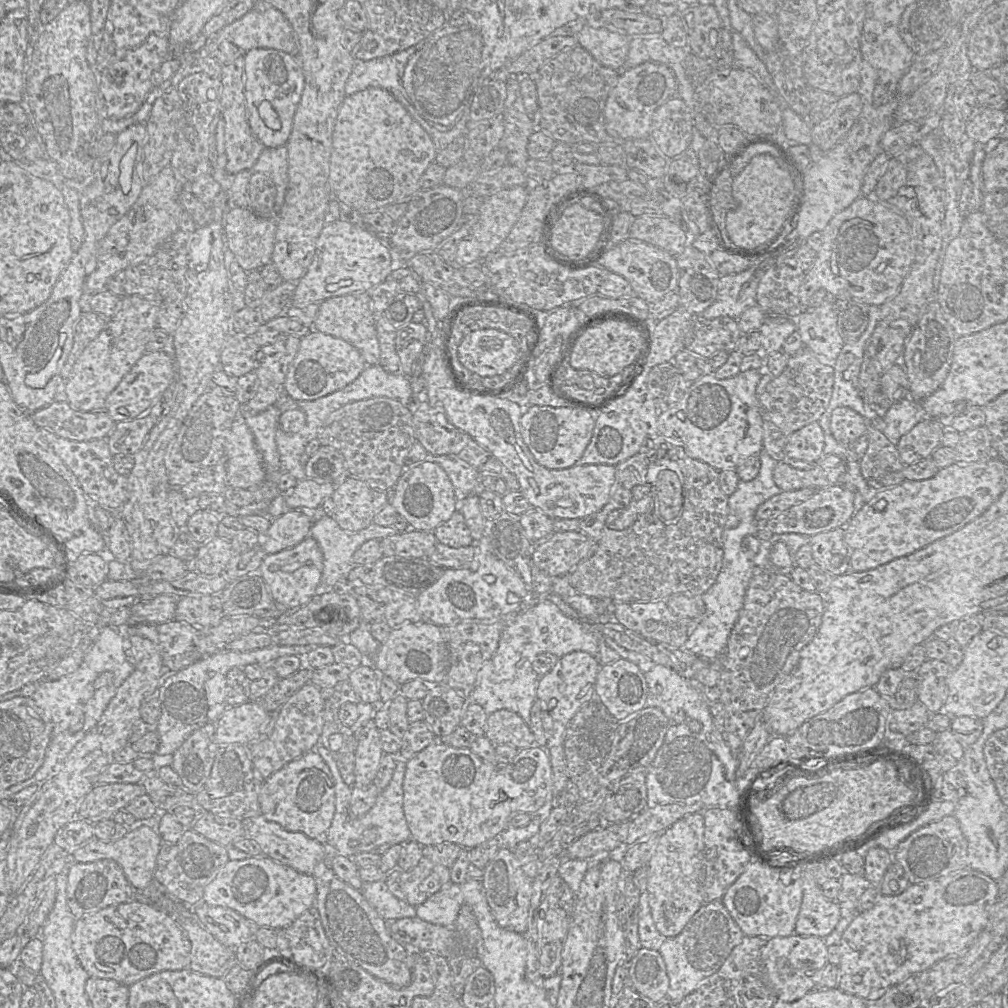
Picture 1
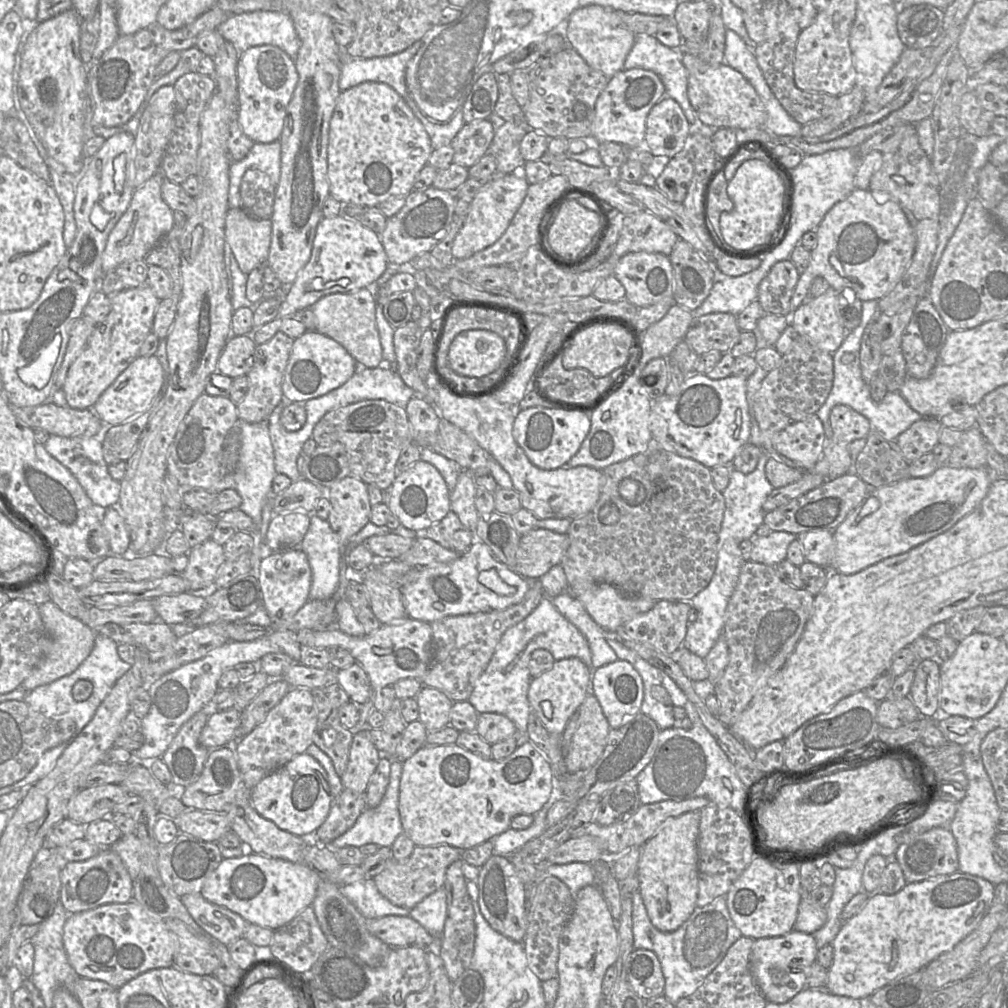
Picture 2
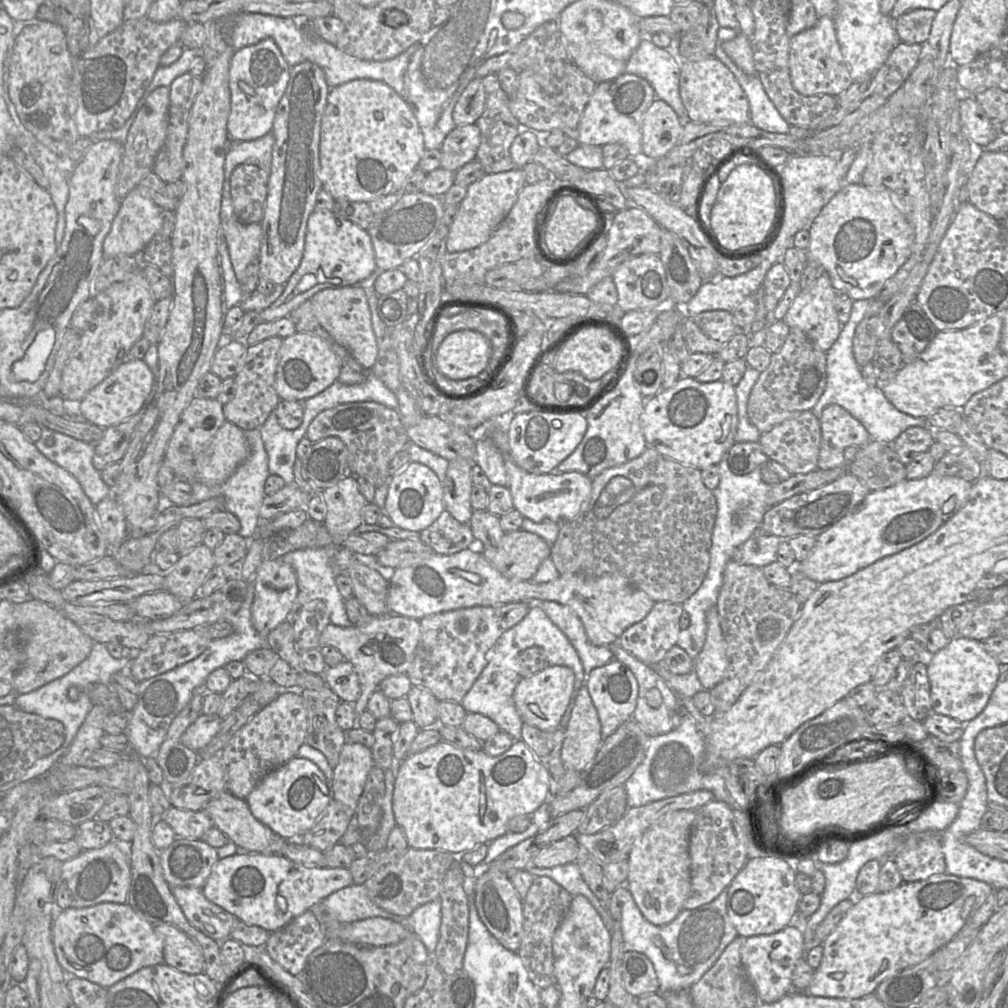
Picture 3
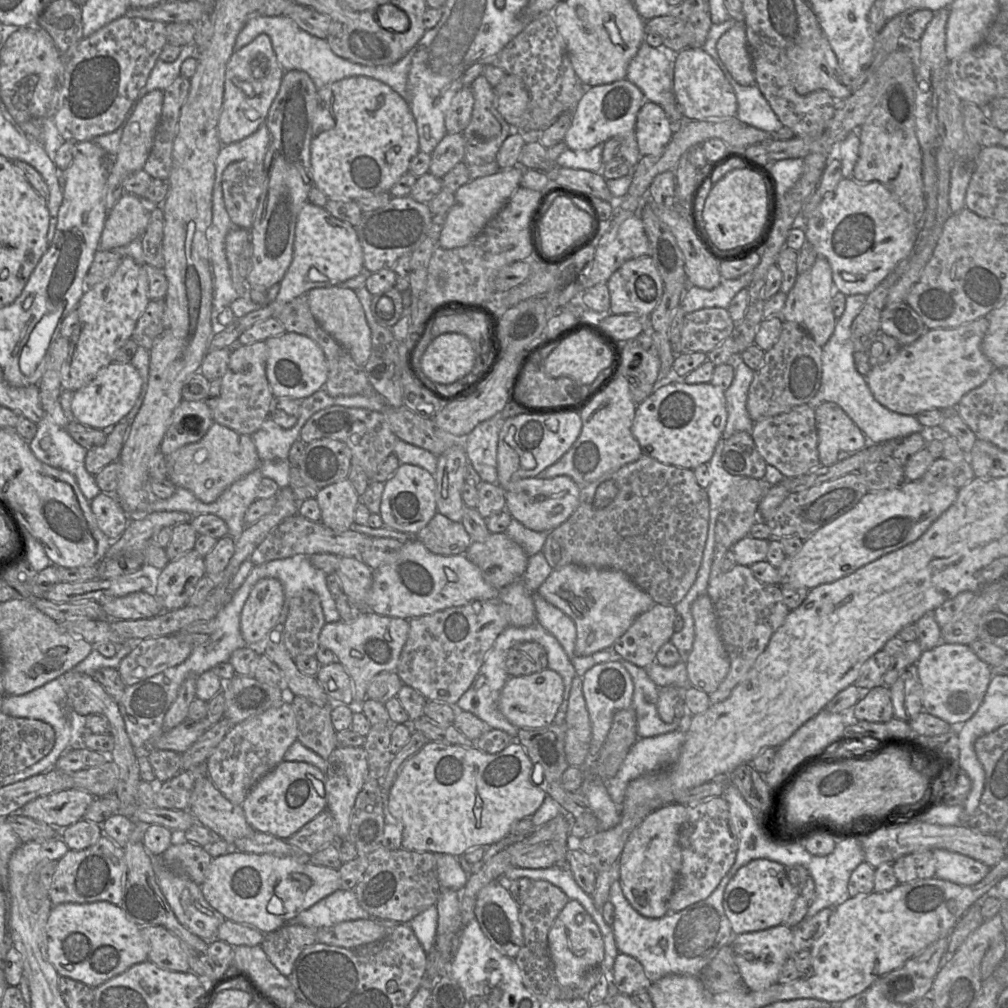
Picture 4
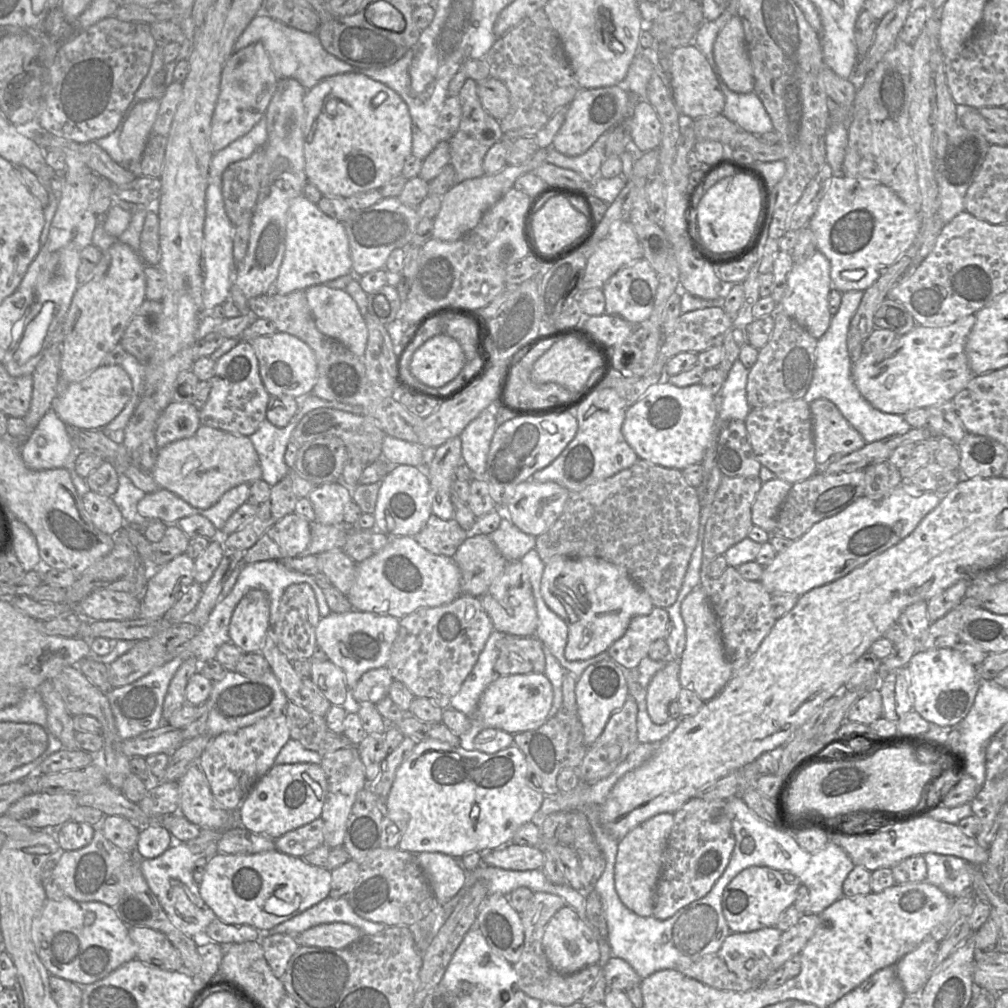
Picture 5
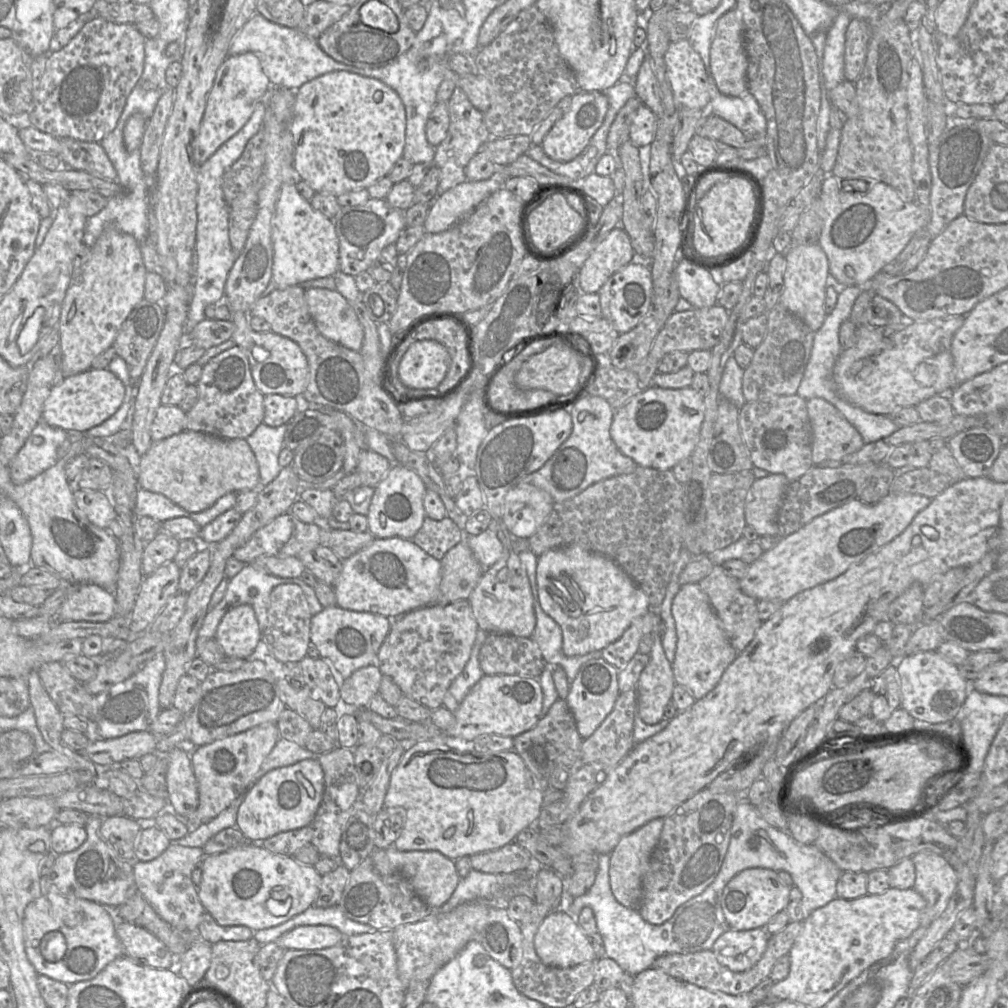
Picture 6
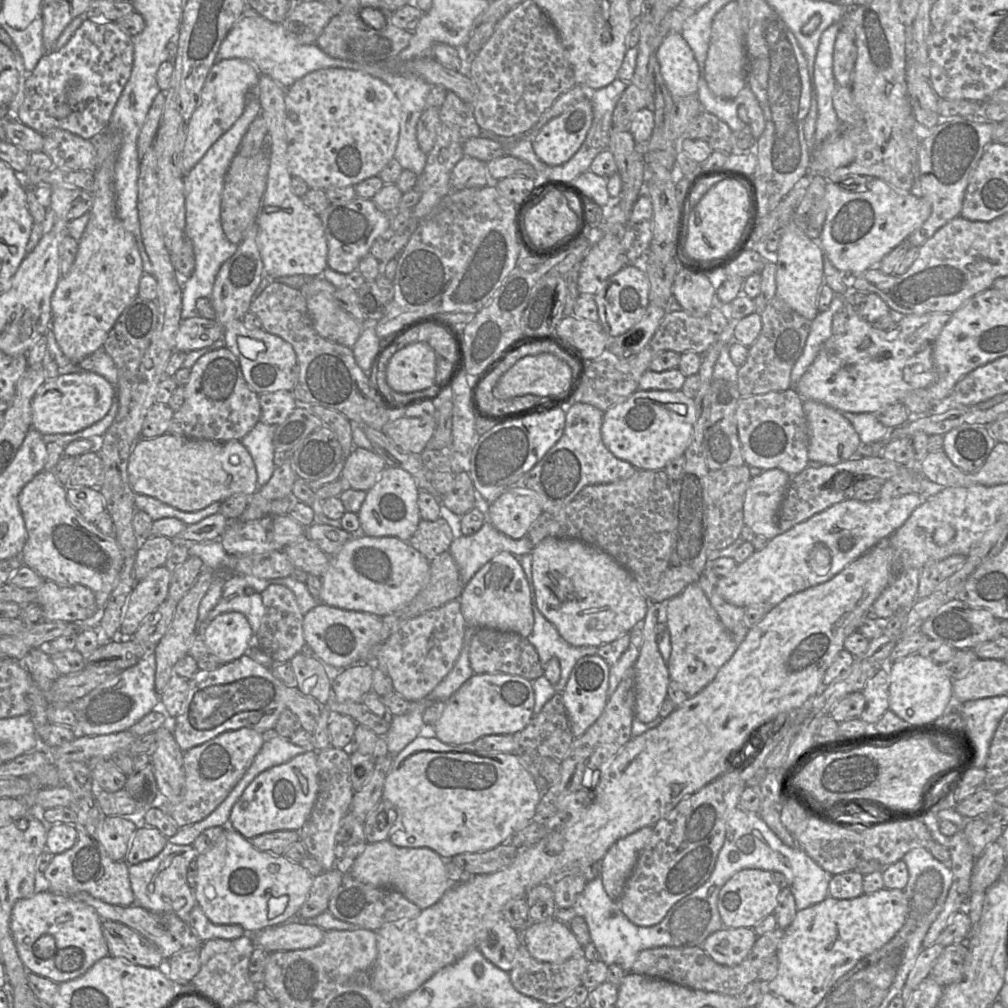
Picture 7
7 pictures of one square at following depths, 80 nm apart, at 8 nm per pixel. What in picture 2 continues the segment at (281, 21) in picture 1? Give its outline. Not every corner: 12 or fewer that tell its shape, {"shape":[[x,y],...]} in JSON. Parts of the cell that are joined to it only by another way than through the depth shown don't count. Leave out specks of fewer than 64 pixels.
{"shape":[[286,12],[229,15],[216,30],[240,52],[270,44],[295,59]]}

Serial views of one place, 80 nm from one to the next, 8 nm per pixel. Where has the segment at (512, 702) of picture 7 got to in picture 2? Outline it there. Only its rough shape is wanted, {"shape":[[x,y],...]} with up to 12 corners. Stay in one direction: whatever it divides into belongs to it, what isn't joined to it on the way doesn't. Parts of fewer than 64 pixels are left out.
{"shape":[[579,658],[531,679],[528,701],[545,729],[562,735],[593,694]]}

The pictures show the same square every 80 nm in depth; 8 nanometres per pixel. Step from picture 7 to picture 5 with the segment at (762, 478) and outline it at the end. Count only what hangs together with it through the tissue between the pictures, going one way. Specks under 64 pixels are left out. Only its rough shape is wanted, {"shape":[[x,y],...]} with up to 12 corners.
{"shape":[[763,482],[751,512],[752,523],[769,532],[792,483]]}

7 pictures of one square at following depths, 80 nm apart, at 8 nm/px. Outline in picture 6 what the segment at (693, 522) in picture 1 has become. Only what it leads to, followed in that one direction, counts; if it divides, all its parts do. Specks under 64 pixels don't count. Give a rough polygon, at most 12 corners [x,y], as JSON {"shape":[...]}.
{"shape":[[637,466],[554,508],[538,557],[579,544],[661,606],[683,548],[683,484]]}

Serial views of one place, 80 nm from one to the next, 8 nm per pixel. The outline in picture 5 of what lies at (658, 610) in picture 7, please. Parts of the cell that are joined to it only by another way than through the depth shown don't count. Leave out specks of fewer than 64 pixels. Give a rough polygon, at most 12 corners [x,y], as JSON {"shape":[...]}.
{"shape":[[666,660],[646,687],[647,712],[665,724],[682,688],[680,660]]}

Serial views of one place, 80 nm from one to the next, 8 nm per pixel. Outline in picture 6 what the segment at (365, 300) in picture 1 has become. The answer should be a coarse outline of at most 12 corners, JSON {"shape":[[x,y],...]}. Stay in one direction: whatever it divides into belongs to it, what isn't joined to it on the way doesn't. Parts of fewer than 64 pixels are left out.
{"shape":[[308,288],[318,331],[360,352],[363,327],[336,290]]}

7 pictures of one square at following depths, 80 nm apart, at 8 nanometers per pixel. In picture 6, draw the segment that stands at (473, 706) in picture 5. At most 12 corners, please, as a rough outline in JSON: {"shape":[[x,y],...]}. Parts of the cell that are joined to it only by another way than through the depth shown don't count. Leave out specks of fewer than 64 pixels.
{"shape":[[479,629],[470,658],[453,680],[443,705],[455,711],[484,675],[479,652],[488,633]]}

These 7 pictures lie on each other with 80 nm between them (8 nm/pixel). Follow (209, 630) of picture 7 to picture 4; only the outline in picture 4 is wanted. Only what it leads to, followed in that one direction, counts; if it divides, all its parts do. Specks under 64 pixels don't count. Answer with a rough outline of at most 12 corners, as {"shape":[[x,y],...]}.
{"shape":[[277,579],[252,588],[240,616],[248,648],[278,624],[284,591]]}

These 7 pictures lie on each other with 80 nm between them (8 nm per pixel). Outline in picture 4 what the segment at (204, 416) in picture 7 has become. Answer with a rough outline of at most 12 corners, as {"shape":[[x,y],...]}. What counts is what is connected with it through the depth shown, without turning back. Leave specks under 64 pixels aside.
{"shape":[[265,341],[230,354],[214,423],[253,435],[274,395]]}

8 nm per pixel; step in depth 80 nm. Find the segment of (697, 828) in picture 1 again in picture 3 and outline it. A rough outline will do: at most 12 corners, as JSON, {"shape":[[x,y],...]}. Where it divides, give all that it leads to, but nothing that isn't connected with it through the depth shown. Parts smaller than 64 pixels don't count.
{"shape":[[695,810],[668,812],[633,844],[626,886],[654,925],[691,891]]}

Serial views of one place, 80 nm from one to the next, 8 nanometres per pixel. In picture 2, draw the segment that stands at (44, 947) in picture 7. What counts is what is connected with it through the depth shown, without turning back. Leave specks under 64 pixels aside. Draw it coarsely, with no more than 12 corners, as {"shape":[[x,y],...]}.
{"shape":[[133,900],[69,914],[79,977],[116,989],[174,966],[177,936]]}

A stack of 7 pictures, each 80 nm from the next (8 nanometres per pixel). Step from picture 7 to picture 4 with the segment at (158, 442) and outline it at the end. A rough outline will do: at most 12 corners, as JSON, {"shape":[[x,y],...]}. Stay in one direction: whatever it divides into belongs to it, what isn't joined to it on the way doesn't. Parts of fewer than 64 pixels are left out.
{"shape":[[213,423],[166,457],[176,488],[212,503],[260,468],[252,435]]}

